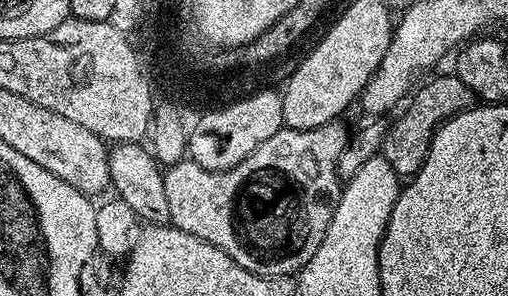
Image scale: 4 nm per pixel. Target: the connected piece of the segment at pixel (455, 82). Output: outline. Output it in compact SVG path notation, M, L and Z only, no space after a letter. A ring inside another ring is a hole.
M447 73L429 79L427 78L409 96L405 104L406 112L395 123L391 122L387 126L386 136L382 142L380 154L388 161L388 165L392 165L392 169L399 177L412 177L418 172L420 165L426 160L430 142L440 124L451 119L453 115L459 115L461 111L475 106L476 103L476 96L472 93L472 89L468 89L468 85L464 85L464 81L460 81L458 75Z

